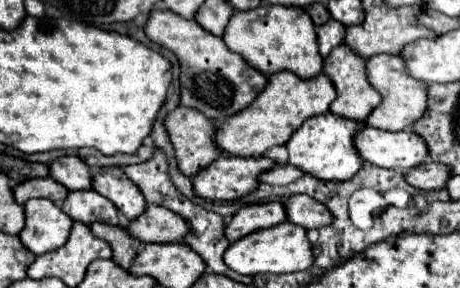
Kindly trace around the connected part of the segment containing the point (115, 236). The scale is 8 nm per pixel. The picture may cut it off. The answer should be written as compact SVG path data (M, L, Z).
M97 222L97 224L91 224L91 230L95 236L109 240L109 244L113 248L113 260L117 264L121 264L125 270L133 264L133 258L137 256L137 252L143 246L143 242L135 240L125 226L113 226L113 224Z

